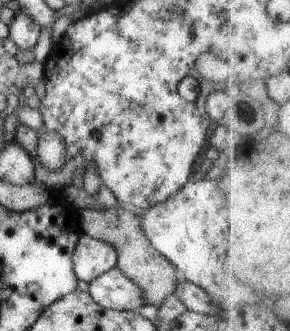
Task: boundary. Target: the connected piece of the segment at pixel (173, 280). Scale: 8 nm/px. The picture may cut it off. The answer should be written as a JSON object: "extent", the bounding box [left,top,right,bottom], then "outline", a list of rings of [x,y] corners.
{"extent":[78,205,180,308],"outline":[[[118,205],[105,210],[78,210],[78,213],[82,233],[113,246],[118,255],[116,267],[135,284],[139,284],[146,305],[161,308],[161,304],[165,304],[169,296],[175,294],[180,279],[177,268],[153,248],[143,232],[139,216],[127,212]]]}

